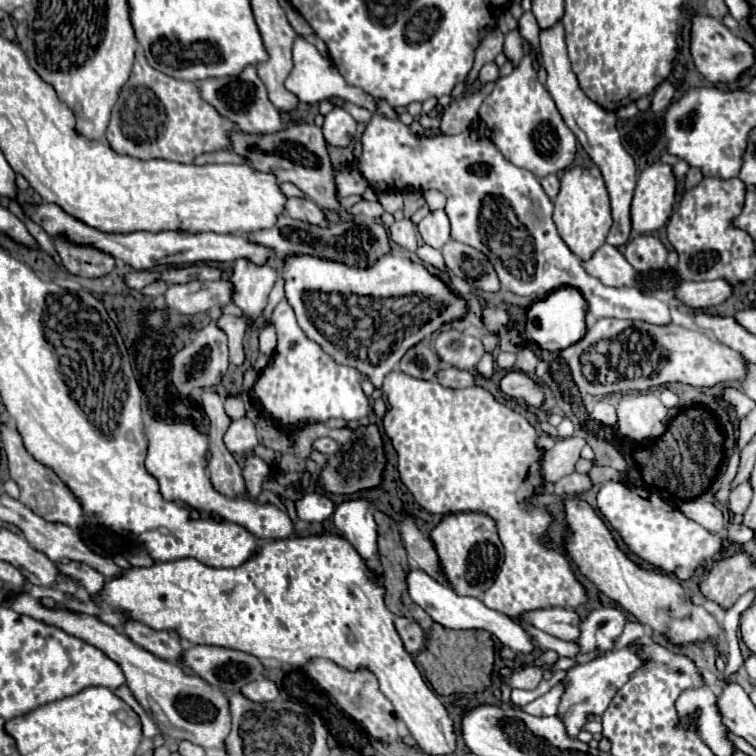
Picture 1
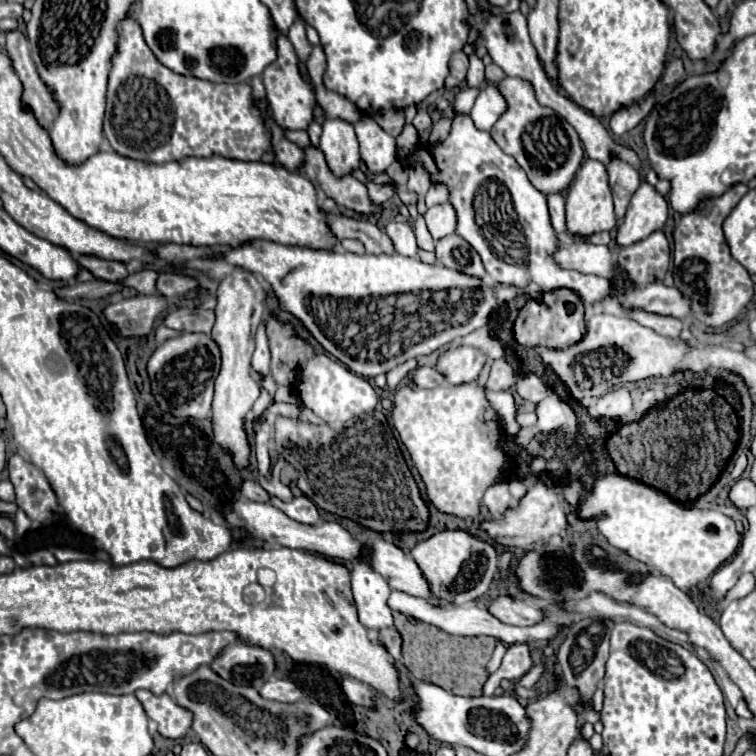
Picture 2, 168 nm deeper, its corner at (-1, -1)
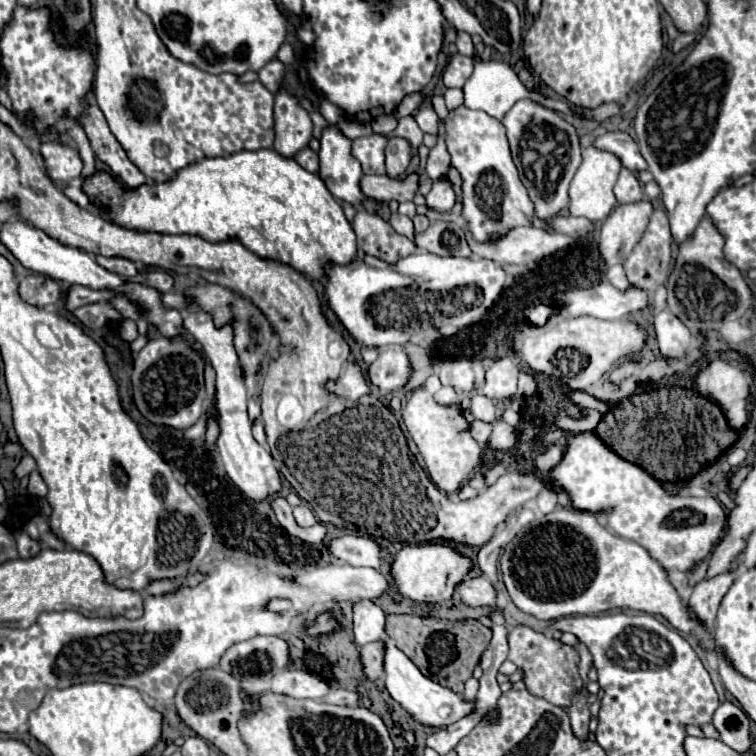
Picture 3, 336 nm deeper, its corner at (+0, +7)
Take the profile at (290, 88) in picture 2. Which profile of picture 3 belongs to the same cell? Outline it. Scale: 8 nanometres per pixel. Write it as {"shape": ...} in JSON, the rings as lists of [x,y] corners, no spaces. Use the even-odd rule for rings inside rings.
{"shape":[[[285,88],[275,92],[275,150],[293,158],[311,140],[311,118],[299,98]]]}

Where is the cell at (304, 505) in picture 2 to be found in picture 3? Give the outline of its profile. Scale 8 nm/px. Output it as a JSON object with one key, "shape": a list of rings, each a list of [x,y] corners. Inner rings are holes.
{"shape":[[[305,504],[295,506],[295,508],[293,508],[293,516],[295,516],[295,520],[297,520],[299,526],[313,526],[313,524],[317,524],[315,514],[313,514],[311,508],[307,508]]]}

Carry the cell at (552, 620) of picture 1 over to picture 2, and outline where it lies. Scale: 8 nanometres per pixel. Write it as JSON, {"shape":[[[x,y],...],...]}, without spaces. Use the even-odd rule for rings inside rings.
{"shape":[[[512,596],[494,598],[488,606],[488,612],[496,616],[500,622],[514,624],[514,626],[528,626],[542,620],[540,610],[524,604],[522,600],[514,600]]]}

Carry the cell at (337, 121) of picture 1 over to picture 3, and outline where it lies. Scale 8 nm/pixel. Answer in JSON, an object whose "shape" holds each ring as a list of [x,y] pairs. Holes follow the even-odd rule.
{"shape":[[[329,124],[323,128],[323,136],[321,136],[321,150],[319,150],[319,178],[325,182],[327,190],[343,202],[353,204],[355,208],[361,204],[361,190],[359,190],[359,180],[363,176],[361,172],[361,164],[359,160],[355,160],[355,156],[351,154],[351,140],[339,130],[337,124]]]}

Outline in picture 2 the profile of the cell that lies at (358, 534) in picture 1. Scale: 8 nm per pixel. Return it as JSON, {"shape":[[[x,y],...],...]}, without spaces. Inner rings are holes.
{"shape":[[[366,560],[352,566],[354,606],[358,610],[360,624],[370,630],[370,634],[392,626],[392,612],[386,604],[388,592],[390,586],[384,584],[382,576],[376,576],[376,572],[372,572]]]}

